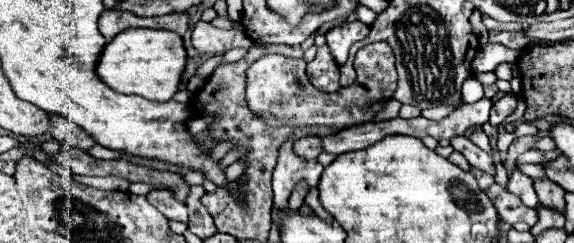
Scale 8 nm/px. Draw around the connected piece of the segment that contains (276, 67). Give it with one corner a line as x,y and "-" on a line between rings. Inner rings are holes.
373,42
355,54
357,80
349,88
341,88
335,94
317,90
307,76
305,58
287,58
283,54
265,54
255,60
247,70
247,104
261,122
279,126
331,126
351,128
357,124
371,122
375,108
383,106
383,100
391,100
397,90
395,56
387,42

